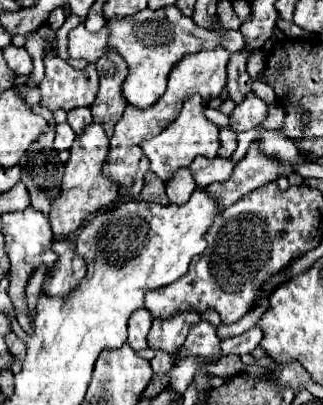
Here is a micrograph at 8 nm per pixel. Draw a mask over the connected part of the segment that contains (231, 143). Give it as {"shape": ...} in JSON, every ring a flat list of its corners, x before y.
{"shape":[[221,126,219,138,221,138,221,148,217,154,223,158,229,158,233,154,233,150,237,148,237,134,231,130,231,126]]}

